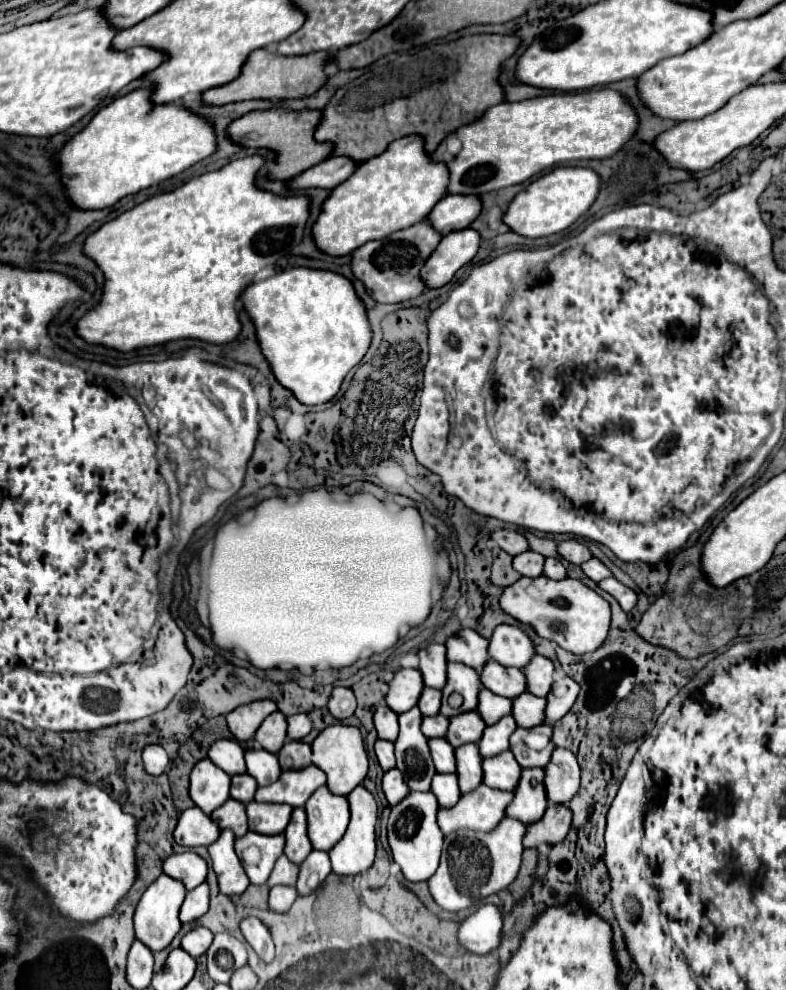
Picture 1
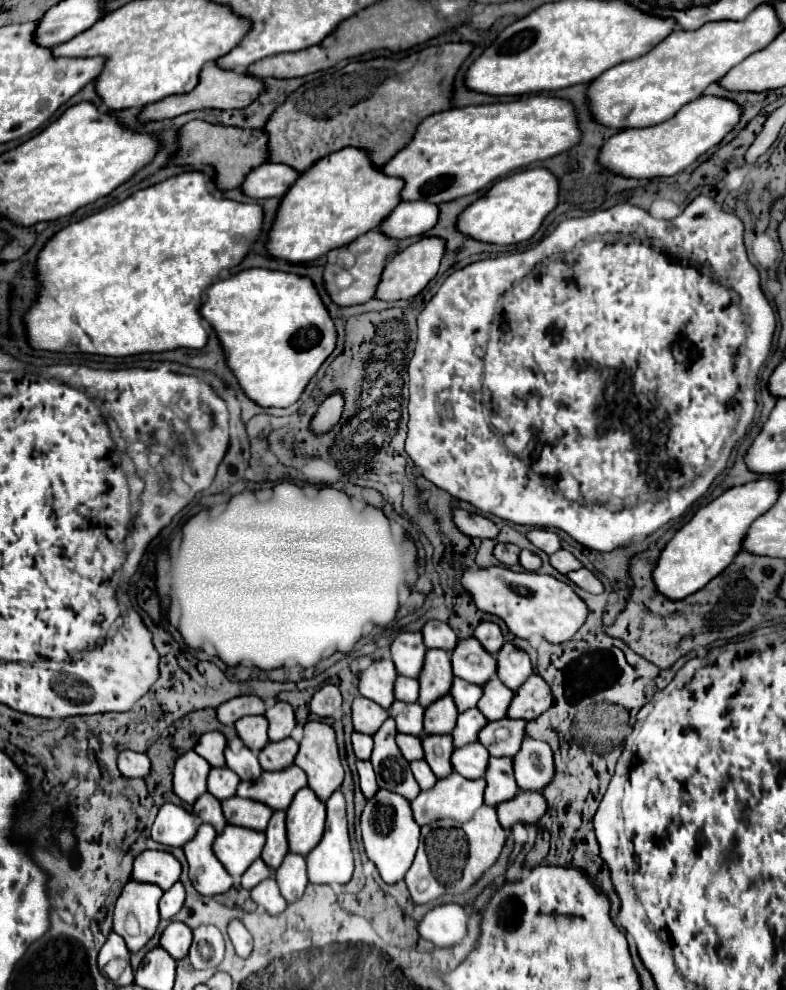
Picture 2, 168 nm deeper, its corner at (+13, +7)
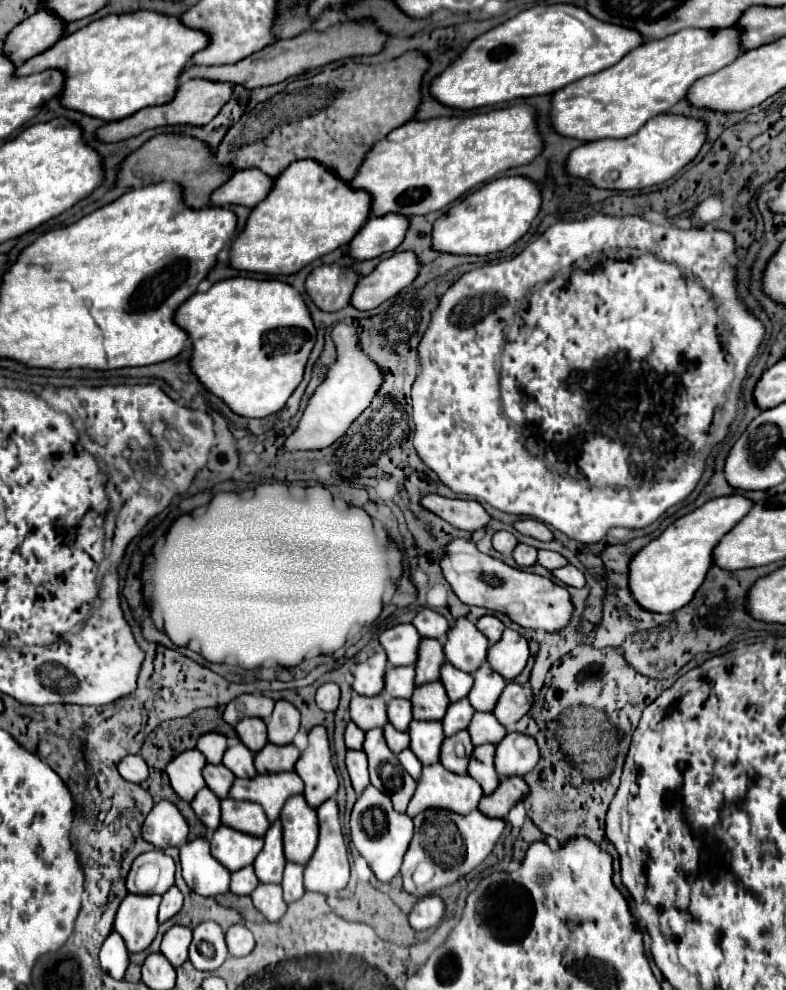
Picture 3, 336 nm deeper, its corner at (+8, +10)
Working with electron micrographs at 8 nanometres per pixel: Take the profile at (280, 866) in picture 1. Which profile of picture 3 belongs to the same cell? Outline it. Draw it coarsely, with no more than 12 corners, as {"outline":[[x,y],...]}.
{"outline":[[251,865],[231,875],[231,891],[251,895],[259,879]]}

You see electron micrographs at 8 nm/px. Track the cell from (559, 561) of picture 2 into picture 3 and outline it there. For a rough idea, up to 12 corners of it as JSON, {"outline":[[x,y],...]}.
{"outline":[[539,551],[537,561],[547,569],[569,565],[561,553]]}

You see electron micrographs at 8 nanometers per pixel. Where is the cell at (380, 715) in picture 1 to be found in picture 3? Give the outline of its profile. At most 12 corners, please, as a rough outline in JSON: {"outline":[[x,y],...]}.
{"outline":[[353,695],[351,719],[363,731],[389,723],[385,699]]}

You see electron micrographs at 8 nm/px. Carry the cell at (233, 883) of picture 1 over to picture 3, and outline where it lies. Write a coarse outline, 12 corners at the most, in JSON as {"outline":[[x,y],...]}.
{"outline":[[205,835],[181,847],[185,883],[203,897],[229,891],[231,871]]}

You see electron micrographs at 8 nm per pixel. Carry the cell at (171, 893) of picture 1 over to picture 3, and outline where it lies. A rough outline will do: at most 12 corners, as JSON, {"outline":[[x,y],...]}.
{"outline":[[161,895],[121,901],[115,929],[129,953],[147,949],[159,929]]}

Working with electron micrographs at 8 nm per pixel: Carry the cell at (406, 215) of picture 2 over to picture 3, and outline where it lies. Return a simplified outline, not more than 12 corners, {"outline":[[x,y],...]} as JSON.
{"outline":[[409,215],[369,217],[351,241],[351,259],[397,249]]}

